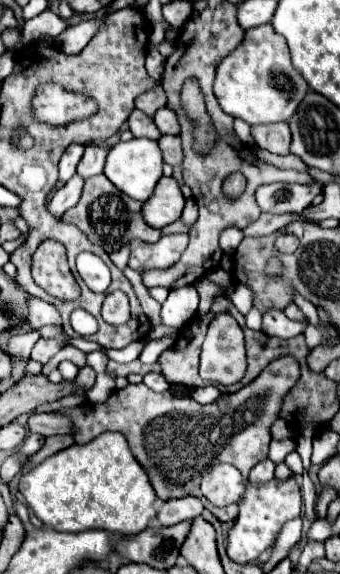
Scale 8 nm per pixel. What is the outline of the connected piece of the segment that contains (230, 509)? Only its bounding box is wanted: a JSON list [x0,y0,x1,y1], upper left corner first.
[204,502,238,522]

